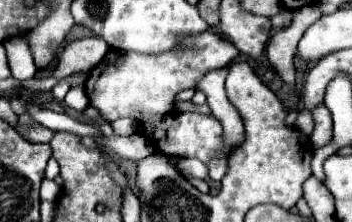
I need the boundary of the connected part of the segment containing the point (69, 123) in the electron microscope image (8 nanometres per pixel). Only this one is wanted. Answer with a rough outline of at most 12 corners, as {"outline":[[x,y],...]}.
{"outline":[[29,103],[27,113],[53,131],[90,137],[93,125],[76,122],[66,113],[45,111]]}

